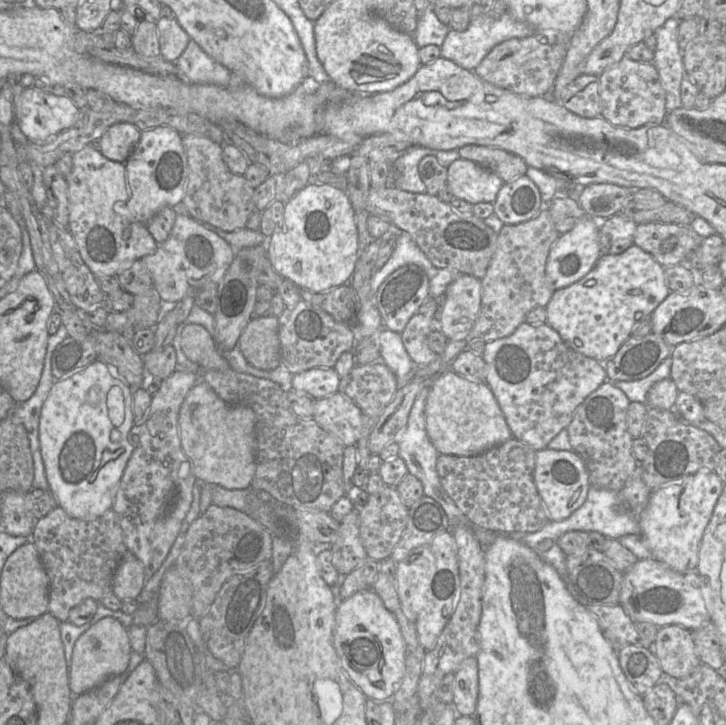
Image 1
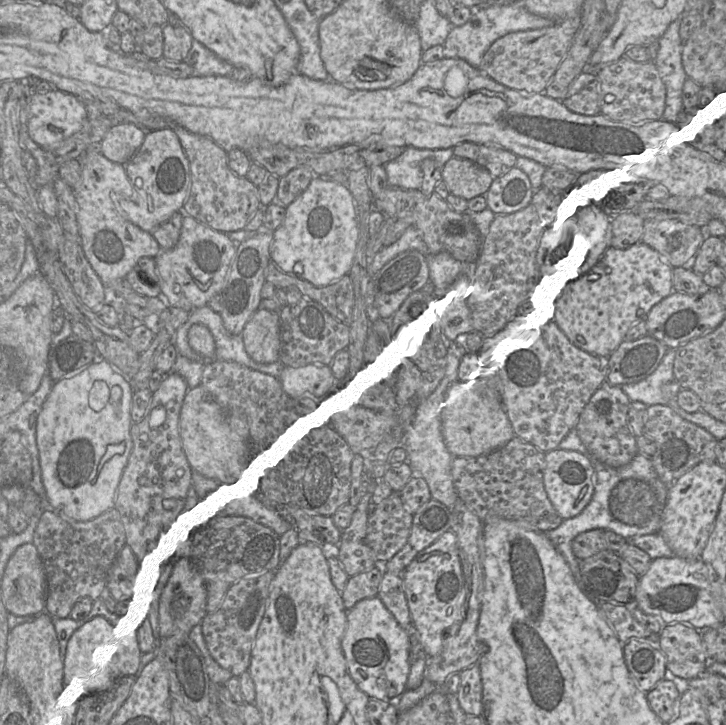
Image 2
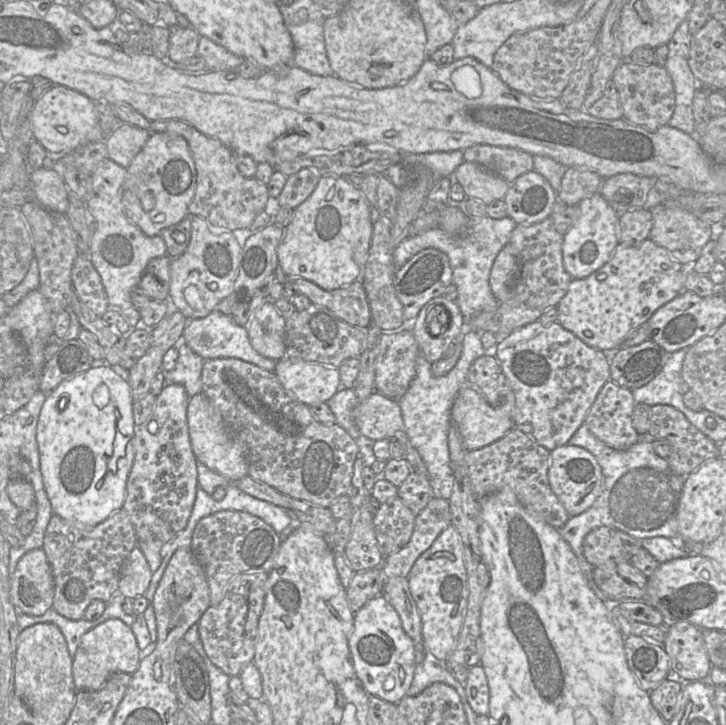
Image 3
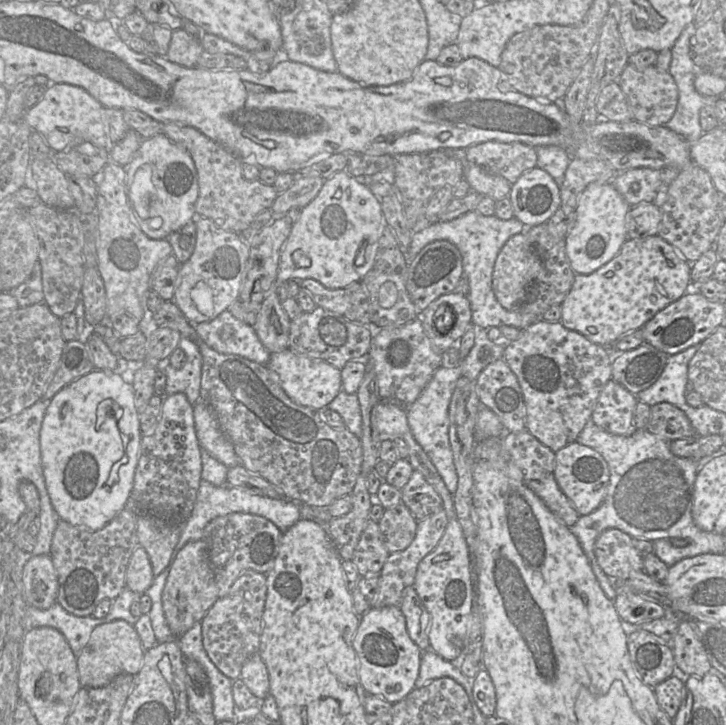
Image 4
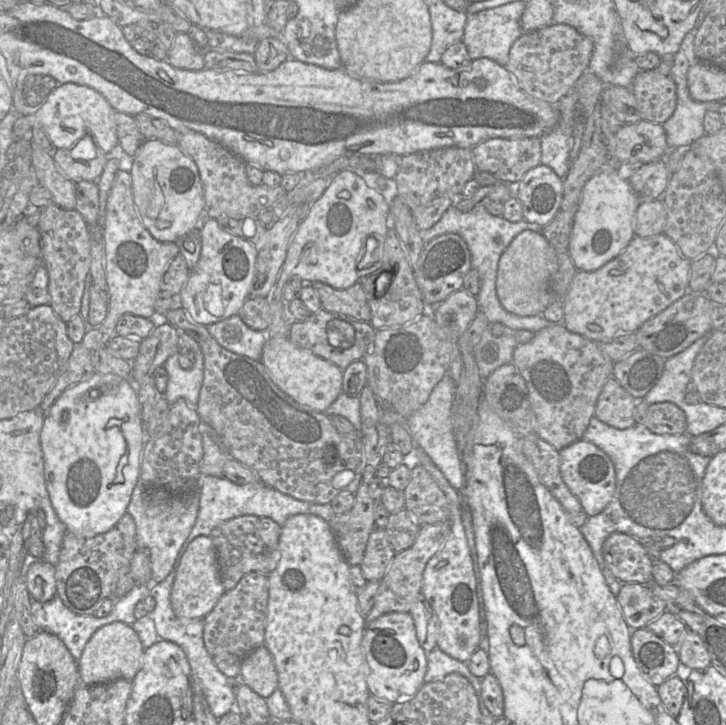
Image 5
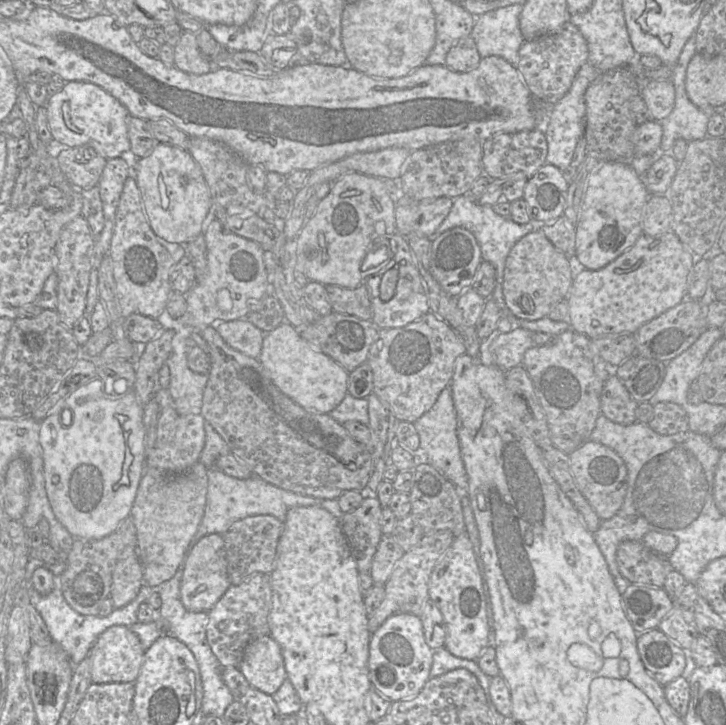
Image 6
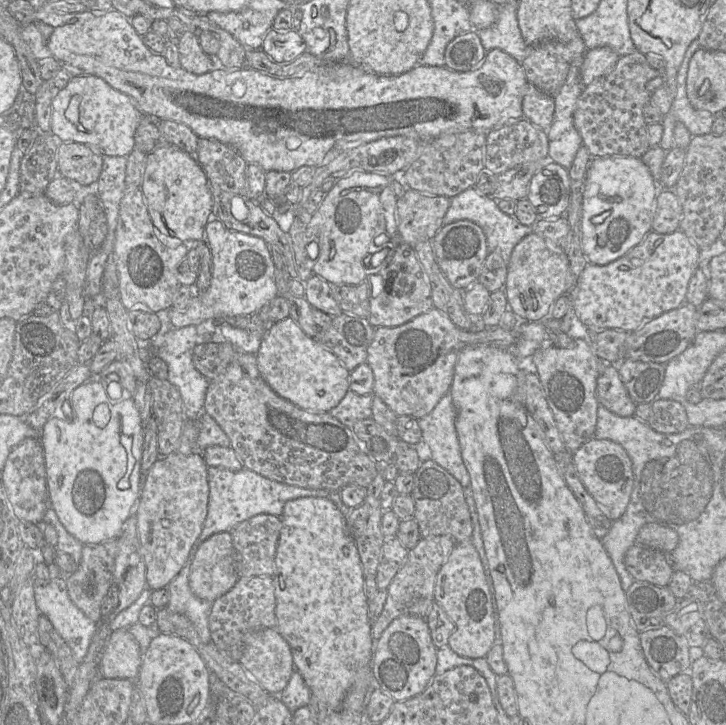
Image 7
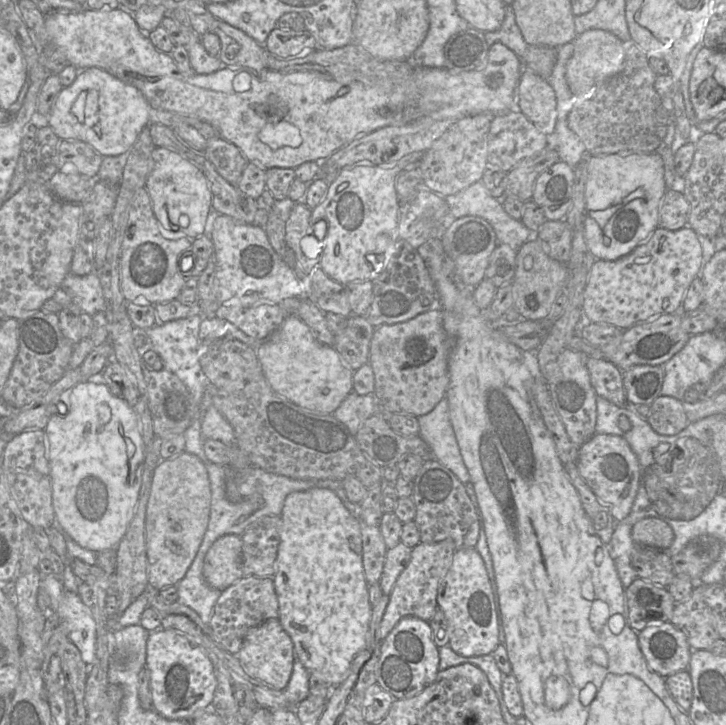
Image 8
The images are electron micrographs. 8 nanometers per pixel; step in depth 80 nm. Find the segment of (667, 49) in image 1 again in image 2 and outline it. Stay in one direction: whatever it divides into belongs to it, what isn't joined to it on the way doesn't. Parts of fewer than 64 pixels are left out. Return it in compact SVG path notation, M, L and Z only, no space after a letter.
M680 19L670 23L659 38L659 50L653 61L666 87L666 107L663 120L679 125L686 114L683 87L688 79L683 65L684 42L681 40Z

